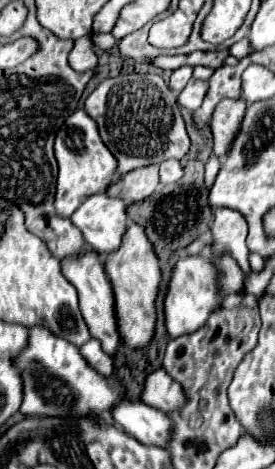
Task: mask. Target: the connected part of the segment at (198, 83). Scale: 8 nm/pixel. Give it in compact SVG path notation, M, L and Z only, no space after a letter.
M191 78L189 84L183 88L183 92L177 96L177 104L187 110L197 110L203 104L205 92L207 92L207 82Z

